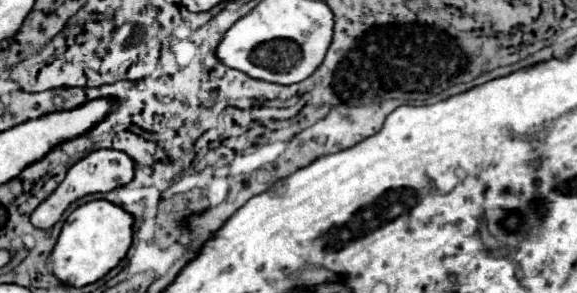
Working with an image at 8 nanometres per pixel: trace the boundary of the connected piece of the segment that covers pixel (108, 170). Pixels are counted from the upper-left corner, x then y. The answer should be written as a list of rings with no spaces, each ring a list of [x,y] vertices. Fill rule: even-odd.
[[[97,149],[93,153],[89,153],[87,157],[83,157],[81,161],[77,161],[65,175],[65,179],[61,181],[61,185],[31,213],[31,223],[37,229],[51,229],[63,215],[63,211],[77,199],[91,195],[91,193],[107,193],[113,191],[117,187],[123,187],[127,183],[131,183],[131,179],[135,177],[135,161],[127,155],[121,153],[117,149]]]

